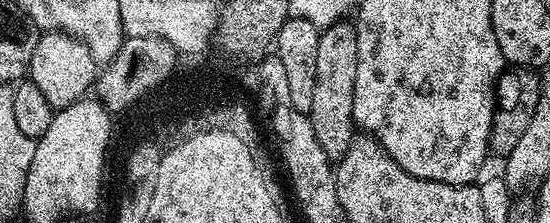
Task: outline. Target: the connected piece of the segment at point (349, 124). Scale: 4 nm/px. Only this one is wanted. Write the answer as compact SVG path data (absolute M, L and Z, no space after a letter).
M341 21L323 28L318 41L318 77L314 80L314 102L306 114L314 125L314 137L318 137L318 145L326 149L326 157L333 161L342 158L358 134L354 117L354 77L358 77L358 33L355 22Z

